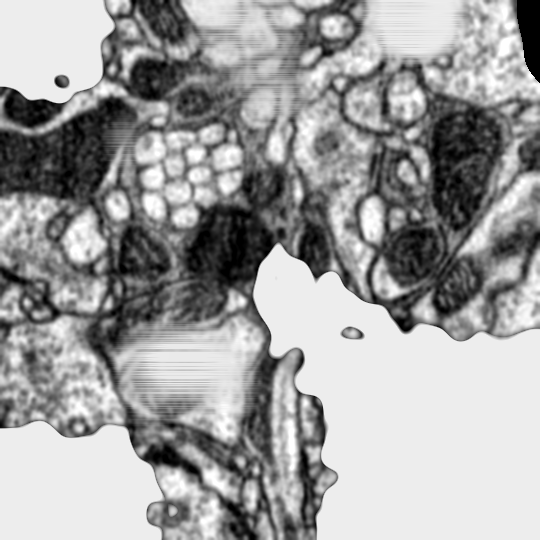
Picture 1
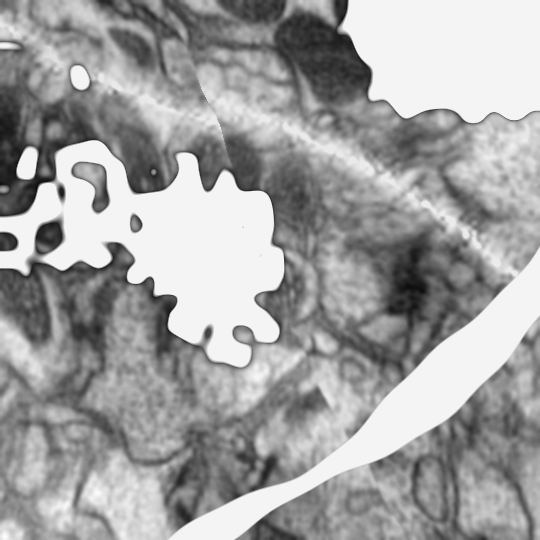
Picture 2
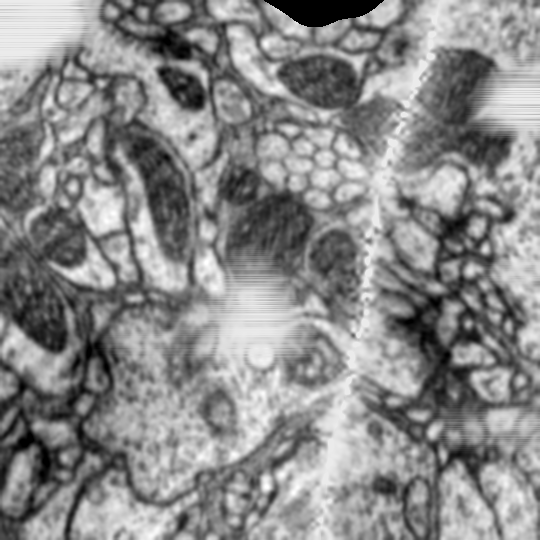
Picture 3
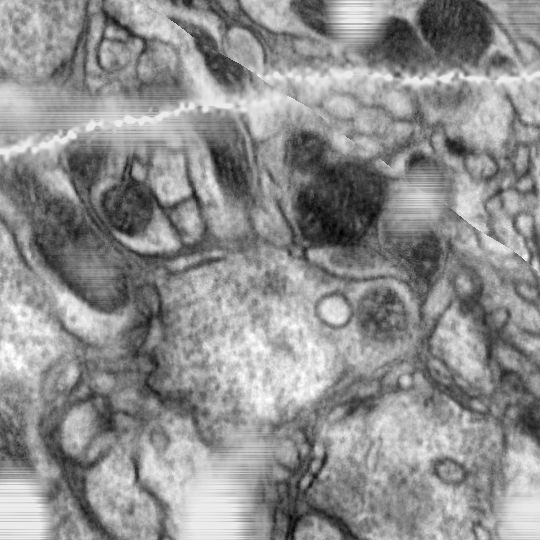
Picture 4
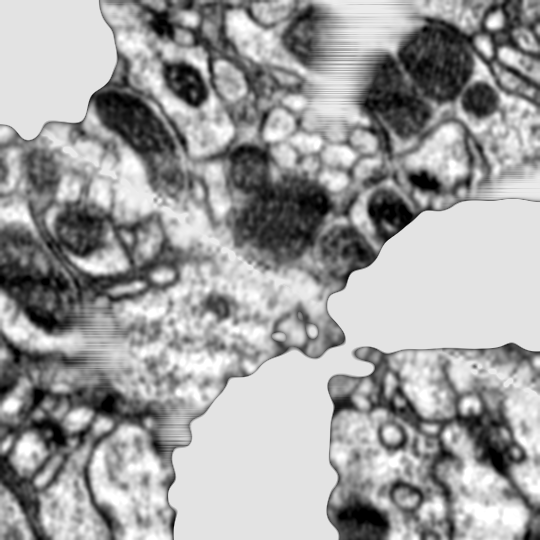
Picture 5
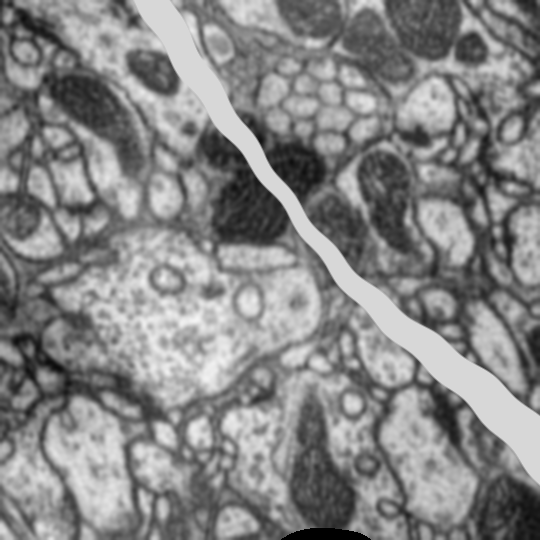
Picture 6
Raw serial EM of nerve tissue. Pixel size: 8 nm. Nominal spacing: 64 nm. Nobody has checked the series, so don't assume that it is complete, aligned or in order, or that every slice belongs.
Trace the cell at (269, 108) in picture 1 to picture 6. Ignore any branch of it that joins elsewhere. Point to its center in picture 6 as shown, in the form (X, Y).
(218, 42)

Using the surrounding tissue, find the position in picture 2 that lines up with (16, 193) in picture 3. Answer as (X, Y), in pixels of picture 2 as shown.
(0, 165)

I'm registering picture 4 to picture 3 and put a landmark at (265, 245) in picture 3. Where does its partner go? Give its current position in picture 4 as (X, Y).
(333, 210)

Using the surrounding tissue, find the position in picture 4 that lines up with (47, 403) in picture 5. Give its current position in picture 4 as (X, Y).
(92, 380)

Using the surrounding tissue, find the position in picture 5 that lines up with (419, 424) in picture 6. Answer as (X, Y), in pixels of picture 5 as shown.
(464, 457)

